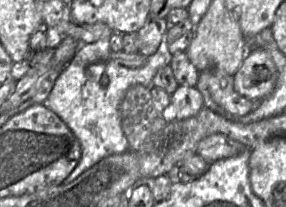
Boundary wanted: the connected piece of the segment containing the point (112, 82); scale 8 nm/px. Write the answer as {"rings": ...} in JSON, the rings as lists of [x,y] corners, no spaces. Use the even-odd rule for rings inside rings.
{"rings":[[[110,38],[80,44],[42,103],[60,117],[81,146],[81,158],[62,184],[72,182],[103,158],[129,150],[129,143],[121,127],[119,106],[131,86],[136,84],[151,86],[157,71],[163,66],[170,65],[173,57],[169,51],[169,43],[165,40],[153,55],[147,57],[146,63],[140,68],[127,68],[110,61],[110,54]]]}

